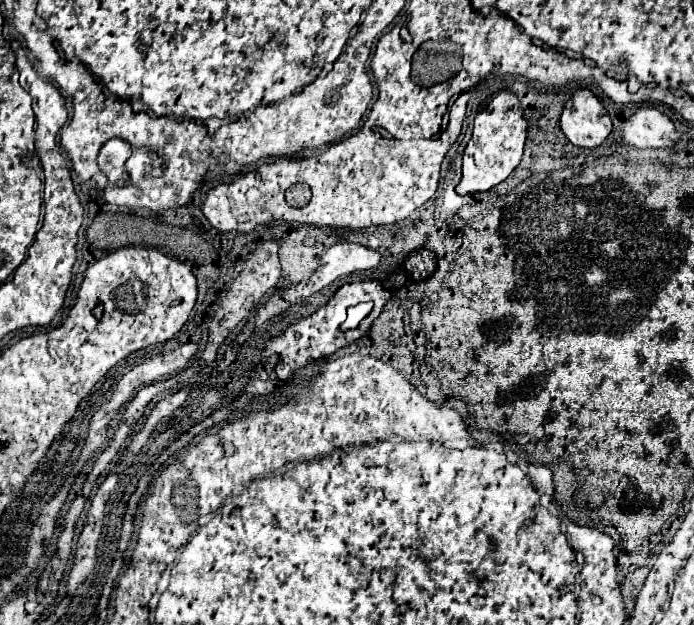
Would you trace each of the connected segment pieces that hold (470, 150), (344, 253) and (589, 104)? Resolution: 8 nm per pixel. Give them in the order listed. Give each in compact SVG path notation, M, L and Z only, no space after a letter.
M510 90L494 92L486 98L488 102L478 108L474 118L474 132L464 150L462 180L458 184L458 194L474 194L490 190L510 176L510 172L520 164L522 148L526 140L526 120L522 116L520 100Z
M336 244L328 248L320 256L320 268L310 276L308 282L300 282L296 286L290 286L288 292L292 300L304 300L312 296L314 292L320 292L324 286L334 282L340 276L352 274L356 270L370 270L380 264L380 254L376 250L370 250L360 244Z
M584 88L576 90L564 104L560 130L574 146L596 148L612 132L612 120L598 98Z

